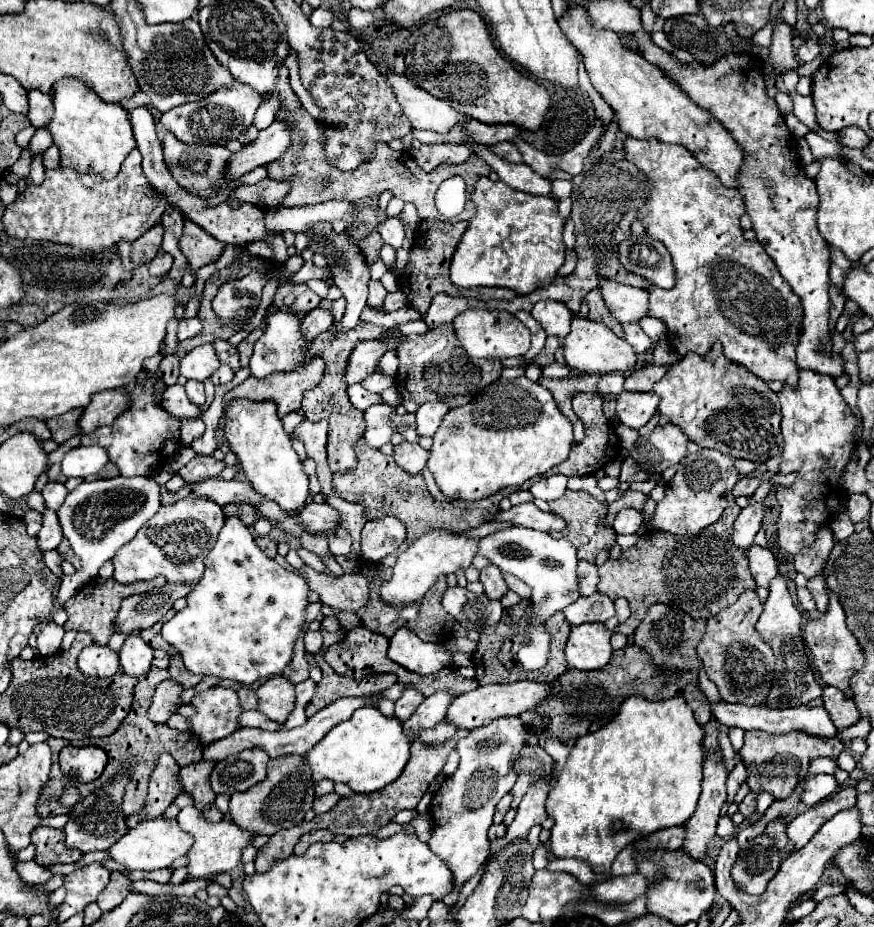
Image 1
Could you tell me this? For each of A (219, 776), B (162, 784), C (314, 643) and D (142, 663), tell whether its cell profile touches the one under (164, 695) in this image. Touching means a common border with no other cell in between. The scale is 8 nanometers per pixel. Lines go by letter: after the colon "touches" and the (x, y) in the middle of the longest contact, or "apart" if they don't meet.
A: apart
B: apart
C: apart
D: apart

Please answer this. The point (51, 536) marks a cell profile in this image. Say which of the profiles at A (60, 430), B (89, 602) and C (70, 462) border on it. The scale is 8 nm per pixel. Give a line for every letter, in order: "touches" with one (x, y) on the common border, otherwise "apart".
A: apart
B: apart
C: apart

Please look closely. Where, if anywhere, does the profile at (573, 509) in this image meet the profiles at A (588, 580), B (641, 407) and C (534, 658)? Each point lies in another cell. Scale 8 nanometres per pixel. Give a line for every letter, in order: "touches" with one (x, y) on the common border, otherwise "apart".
A: touches (587, 560)
B: apart
C: touches (569, 542)

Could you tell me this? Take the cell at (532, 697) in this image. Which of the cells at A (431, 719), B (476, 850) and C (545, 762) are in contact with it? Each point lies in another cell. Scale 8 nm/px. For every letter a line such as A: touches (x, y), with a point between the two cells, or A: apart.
A: touches (448, 706)
B: touches (493, 720)
C: apart

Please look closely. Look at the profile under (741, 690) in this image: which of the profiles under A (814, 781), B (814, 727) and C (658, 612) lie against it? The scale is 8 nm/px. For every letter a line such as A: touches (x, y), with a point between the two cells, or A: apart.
A: apart
B: touches (742, 704)
C: touches (699, 642)

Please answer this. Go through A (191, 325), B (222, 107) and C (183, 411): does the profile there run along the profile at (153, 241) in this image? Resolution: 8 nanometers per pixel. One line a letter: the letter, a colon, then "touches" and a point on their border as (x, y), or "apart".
A: apart
B: apart
C: apart

